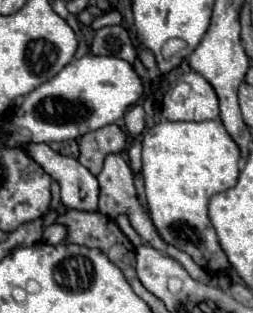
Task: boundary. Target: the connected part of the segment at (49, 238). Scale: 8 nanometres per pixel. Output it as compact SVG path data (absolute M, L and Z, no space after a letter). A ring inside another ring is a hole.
M51 225L51 227L47 227L45 231L43 231L43 241L45 243L61 243L65 239L65 229L63 227L59 227L59 225Z

